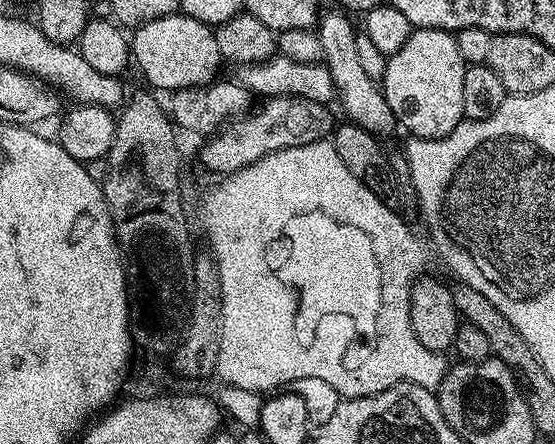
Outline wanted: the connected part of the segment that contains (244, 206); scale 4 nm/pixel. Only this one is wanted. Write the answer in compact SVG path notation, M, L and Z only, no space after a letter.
M322 141L320 143L312 143L311 145L299 145L298 147L284 147L282 151L271 153L267 157L263 157L259 161L255 161L251 165L247 165L243 169L226 174L225 179L218 187L213 187L201 199L201 227L209 234L209 243L211 254L217 268L219 269L219 285L221 286L221 336L219 337L219 357L217 358L217 370L215 372L216 378L221 378L222 384L229 384L237 386L239 389L249 390L255 393L271 393L283 388L288 384L307 377L316 377L329 383L335 391L339 393L342 398L357 398L359 396L377 395L379 392L395 386L397 383L413 383L419 385L421 388L427 388L428 391L434 392L441 386L445 379L445 372L447 370L447 362L445 363L444 356L437 353L431 353L428 349L417 340L414 329L411 328L411 289L413 284L419 278L417 272L417 239L413 236L413 231L408 222L396 210L389 208L390 204L386 200L379 198L371 189L367 189L367 185L363 185L359 181L359 177L355 177L351 173L351 169L347 169L347 165L343 165L343 161L339 161L339 153L335 153L332 142Z

